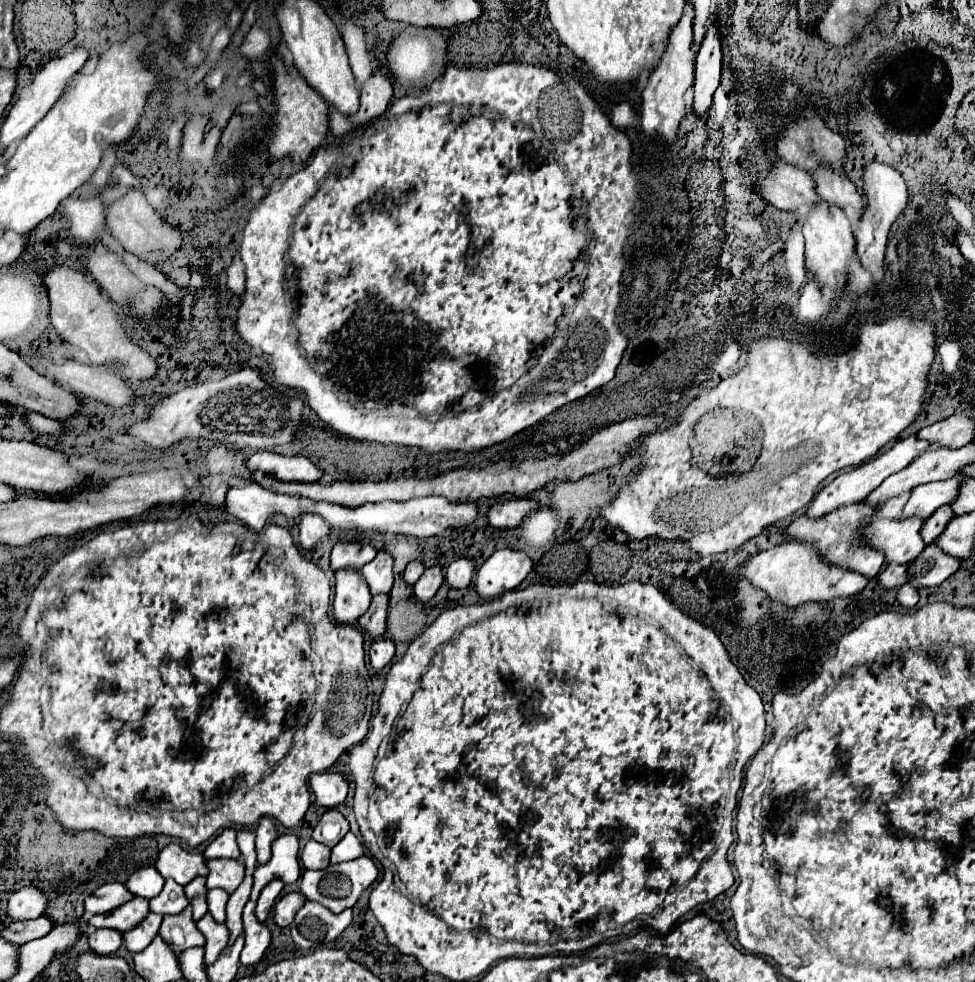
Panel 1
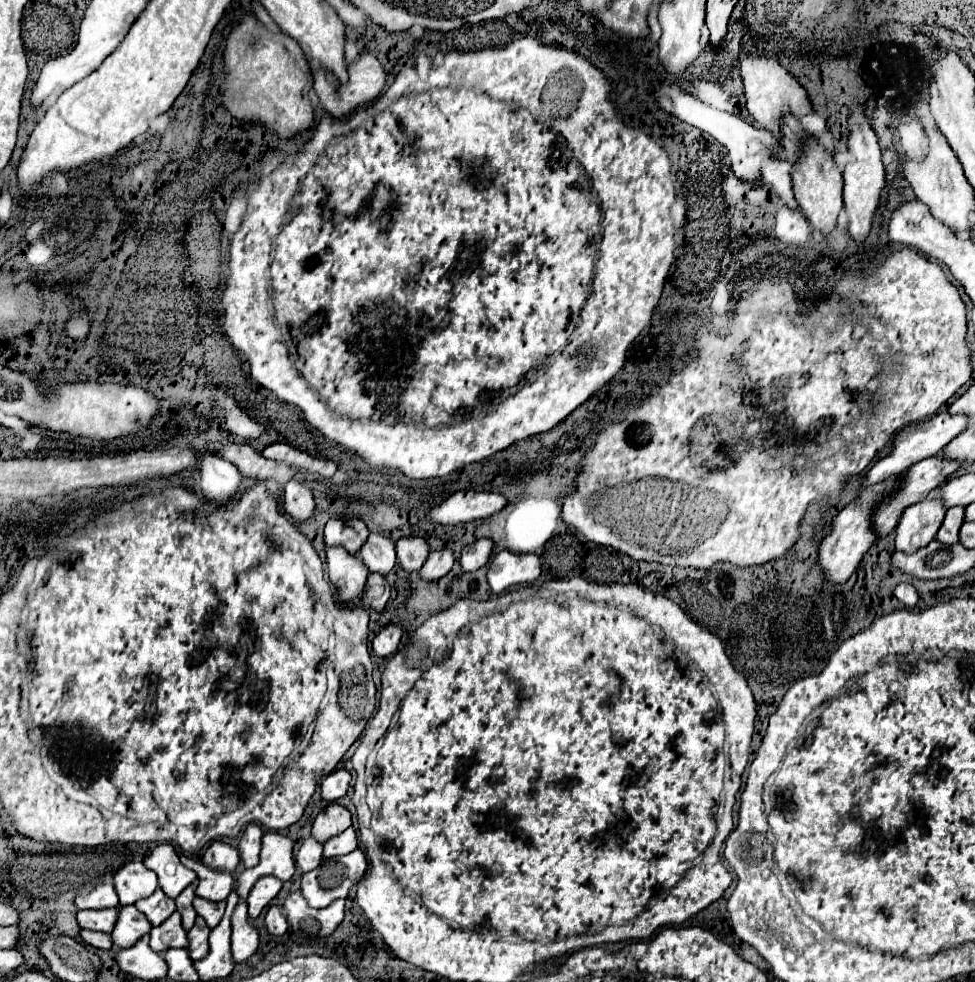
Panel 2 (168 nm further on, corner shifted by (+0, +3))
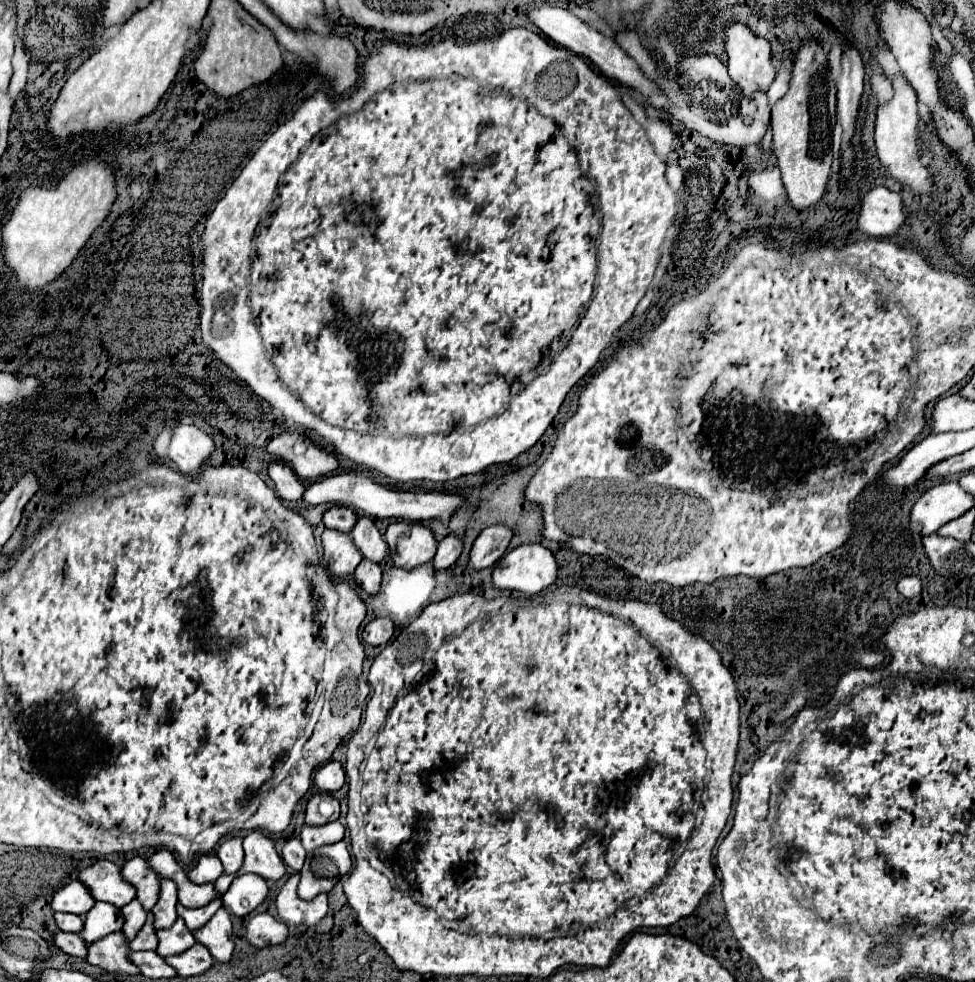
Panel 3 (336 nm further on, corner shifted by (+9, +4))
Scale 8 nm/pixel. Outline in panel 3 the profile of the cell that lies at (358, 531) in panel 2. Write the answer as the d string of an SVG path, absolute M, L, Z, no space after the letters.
M332 505L330 509L326 509L322 521L324 521L324 525L328 529L336 529L336 531L348 533L354 527L354 523L356 523L356 513L350 507Z

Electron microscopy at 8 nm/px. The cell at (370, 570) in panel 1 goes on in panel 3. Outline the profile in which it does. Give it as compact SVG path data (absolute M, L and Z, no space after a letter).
M364 515L358 517L358 519L356 519L356 525L354 525L352 531L350 531L350 535L352 535L356 547L360 549L360 553L362 553L366 559L376 561L376 563L380 563L380 561L384 559L384 555L386 555L386 551L388 551L388 545L386 545L386 541L382 539L382 535L380 535L380 531L376 529L376 525L374 525L372 519L368 519L368 517L364 517Z

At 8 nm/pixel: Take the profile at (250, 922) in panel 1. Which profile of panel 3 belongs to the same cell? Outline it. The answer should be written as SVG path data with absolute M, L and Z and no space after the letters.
M218 911L216 915L212 915L212 919L202 927L196 929L194 939L204 945L210 955L220 961L220 963L228 963L234 951L234 941L232 941L232 921L228 911Z

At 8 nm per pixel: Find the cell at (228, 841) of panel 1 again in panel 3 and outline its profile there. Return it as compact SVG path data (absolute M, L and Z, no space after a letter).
M202 855L198 859L198 863L188 871L188 879L198 885L214 883L220 875L222 875L222 865L220 865L218 857L214 857L214 855Z

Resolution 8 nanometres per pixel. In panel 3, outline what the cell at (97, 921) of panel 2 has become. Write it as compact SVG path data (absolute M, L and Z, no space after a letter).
M54 913L54 921L56 921L56 927L66 933L80 933L84 925L82 917L72 913Z

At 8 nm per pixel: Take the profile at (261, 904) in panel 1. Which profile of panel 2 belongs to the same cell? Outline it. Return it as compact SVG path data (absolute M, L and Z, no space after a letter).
M265 876L265 878L259 878L257 884L253 886L249 898L247 898L247 904L249 904L249 916L255 920L261 910L271 904L271 900L279 894L283 882L279 878L271 878L271 876Z

